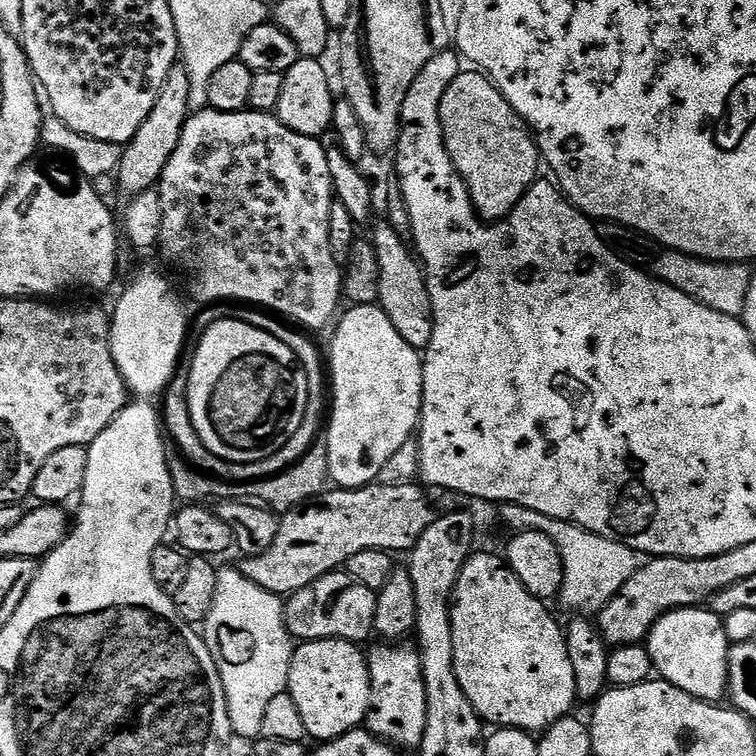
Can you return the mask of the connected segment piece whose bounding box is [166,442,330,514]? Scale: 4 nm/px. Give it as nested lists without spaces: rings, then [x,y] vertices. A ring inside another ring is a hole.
[[[286,442],[286,446],[282,446],[282,450],[278,450],[274,454],[270,454],[266,458],[262,458],[258,462],[250,462],[249,464],[236,464],[236,481],[235,482],[224,482],[224,472],[220,472],[218,475],[209,476],[207,472],[204,472],[204,464],[200,464],[197,468],[192,467],[183,456],[180,455],[180,451],[175,446],[169,447],[166,451],[166,462],[168,463],[168,469],[170,470],[170,482],[174,486],[174,494],[176,495],[177,501],[183,502],[185,505],[198,504],[201,506],[215,506],[220,503],[221,500],[237,500],[243,504],[251,504],[253,502],[259,502],[263,507],[272,509],[273,512],[277,514],[283,514],[291,510],[291,508],[296,508],[300,504],[307,504],[309,500],[315,500],[317,496],[321,495],[329,487],[330,481],[328,478],[328,449],[323,443],[317,442],[312,445],[312,449],[309,450],[304,455],[301,452],[292,452],[291,442]],[[247,480],[264,480],[261,484],[244,484]]]

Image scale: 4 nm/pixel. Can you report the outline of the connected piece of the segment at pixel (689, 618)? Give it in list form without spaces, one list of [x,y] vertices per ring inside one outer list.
[[[707,607],[675,608],[650,630],[646,647],[659,679],[699,700],[720,702],[728,696],[728,654],[724,621]]]

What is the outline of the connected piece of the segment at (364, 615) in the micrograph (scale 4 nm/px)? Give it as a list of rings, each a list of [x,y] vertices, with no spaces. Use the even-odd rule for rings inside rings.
[[[347,571],[327,572],[302,590],[287,597],[284,617],[288,633],[300,642],[309,640],[351,640],[361,642],[373,635],[376,593],[362,586]]]

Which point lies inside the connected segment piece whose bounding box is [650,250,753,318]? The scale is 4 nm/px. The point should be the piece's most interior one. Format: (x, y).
(723, 287)

